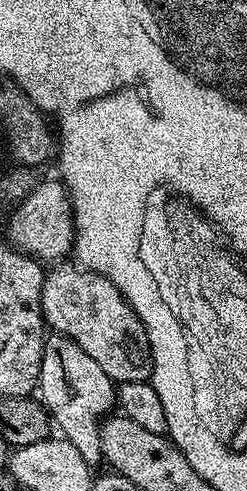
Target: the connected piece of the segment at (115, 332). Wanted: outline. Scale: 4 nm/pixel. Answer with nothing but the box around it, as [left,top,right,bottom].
[41,262,153,382]

